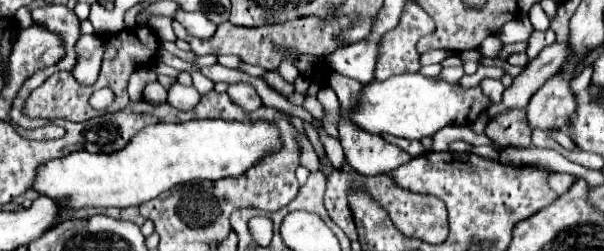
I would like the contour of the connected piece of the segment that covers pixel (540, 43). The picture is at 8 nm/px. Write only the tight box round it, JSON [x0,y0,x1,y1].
[526,28,554,58]

